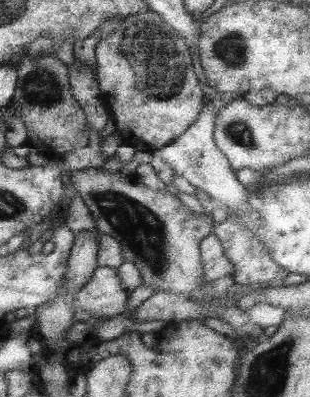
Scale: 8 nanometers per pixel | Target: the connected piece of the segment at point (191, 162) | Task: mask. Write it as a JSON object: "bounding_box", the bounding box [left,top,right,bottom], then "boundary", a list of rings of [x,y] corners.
{"bounding_box":[152,85,257,221],"boundary":[[[209,85],[204,87],[205,105],[203,105],[200,115],[196,121],[188,127],[188,129],[177,137],[172,143],[155,150],[152,154],[164,163],[168,163],[173,168],[175,175],[184,177],[190,185],[196,189],[204,191],[209,195],[212,201],[217,200],[221,205],[231,209],[231,211],[239,211],[243,215],[247,215],[251,221],[257,221],[257,215],[251,208],[249,199],[251,197],[248,186],[238,182],[233,167],[228,163],[228,159],[224,157],[222,151],[216,147],[213,136],[215,130],[215,117],[213,107],[208,104],[208,100],[212,99],[214,91],[209,88]]]}

